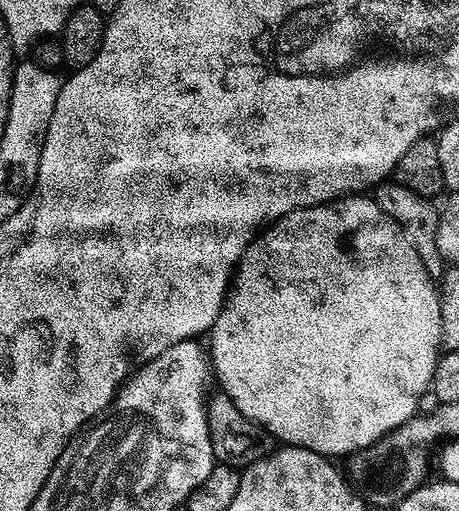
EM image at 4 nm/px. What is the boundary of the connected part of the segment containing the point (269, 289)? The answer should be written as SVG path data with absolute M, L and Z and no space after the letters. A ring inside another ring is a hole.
M348 195L340 197L338 201L332 201L330 205L314 205L313 207L305 207L297 211L289 211L289 215L277 219L270 227L264 228L263 232L252 241L251 246L241 255L239 265L235 268L233 288L228 292L227 300L223 303L223 310L217 315L214 325L209 330L210 337L209 356L213 366L214 380L217 382L218 388L229 395L229 399L237 407L237 411L241 411L241 415L245 415L249 420L260 425L266 433L271 434L276 442L282 443L284 446L296 445L302 449L317 451L323 457L332 459L340 459L339 457L343 456L343 458L346 458L352 453L359 453L363 449L368 449L370 445L377 444L387 433L393 432L393 430L404 425L410 417L416 416L419 413L418 400L429 392L431 388L431 380L435 374L435 368L439 362L441 346L443 344L443 336L441 335L441 303L439 302L437 281L436 278L429 275L429 271L425 267L421 255L417 255L417 247L413 247L411 238L407 236L407 230L395 220L392 214L385 212L378 205L374 196Z

